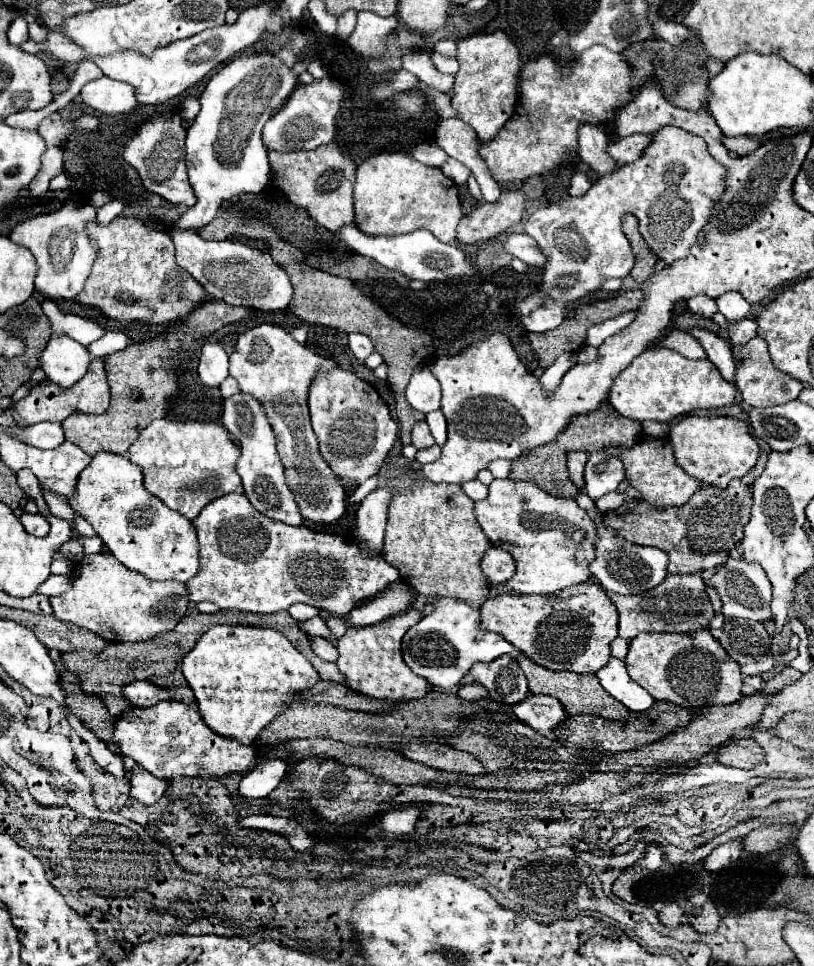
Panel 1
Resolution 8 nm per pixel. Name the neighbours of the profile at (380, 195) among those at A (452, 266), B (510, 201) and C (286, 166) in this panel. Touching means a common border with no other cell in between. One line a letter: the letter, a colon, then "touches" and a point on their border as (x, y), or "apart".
A: touches (402, 233)
B: touches (456, 226)
C: touches (352, 193)

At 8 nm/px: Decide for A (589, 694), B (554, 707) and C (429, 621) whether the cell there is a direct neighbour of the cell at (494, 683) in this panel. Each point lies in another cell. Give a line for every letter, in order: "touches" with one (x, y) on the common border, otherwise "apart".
A: touches (523, 674)
B: touches (518, 701)
C: touches (488, 662)

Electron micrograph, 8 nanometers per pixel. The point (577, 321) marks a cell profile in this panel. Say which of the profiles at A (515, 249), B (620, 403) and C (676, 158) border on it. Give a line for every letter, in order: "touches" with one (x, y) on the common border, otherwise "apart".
A: apart
B: apart
C: touches (549, 329)

